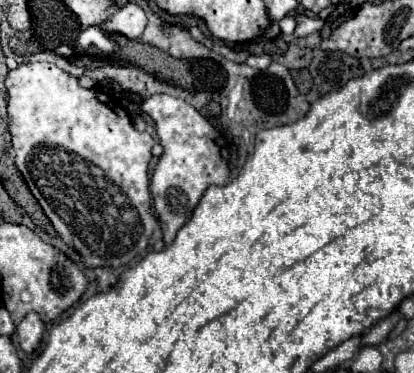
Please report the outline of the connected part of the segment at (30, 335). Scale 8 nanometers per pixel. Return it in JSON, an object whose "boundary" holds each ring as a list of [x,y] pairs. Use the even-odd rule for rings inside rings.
{"boundary":[[[34,311],[28,313],[22,319],[22,323],[16,327],[16,335],[18,335],[18,343],[20,343],[22,351],[32,353],[38,347],[42,333],[44,333],[44,323],[40,321],[40,315]]]}

